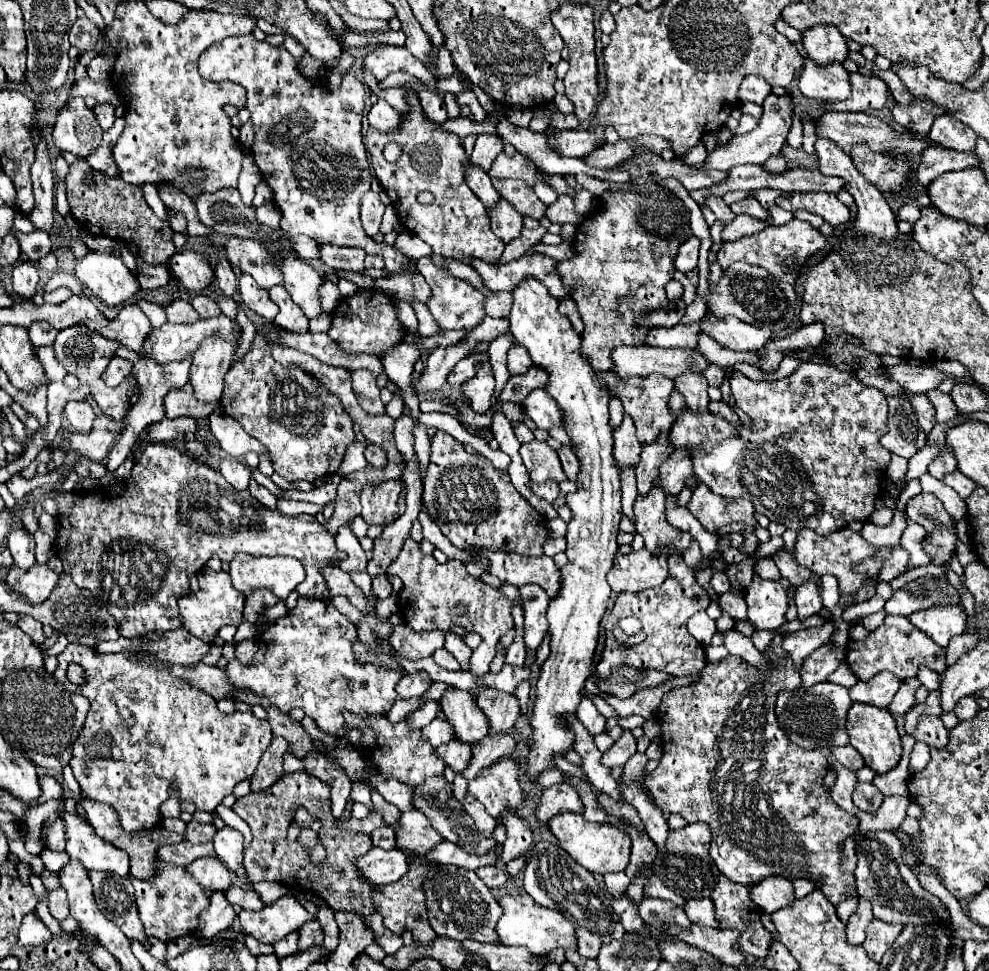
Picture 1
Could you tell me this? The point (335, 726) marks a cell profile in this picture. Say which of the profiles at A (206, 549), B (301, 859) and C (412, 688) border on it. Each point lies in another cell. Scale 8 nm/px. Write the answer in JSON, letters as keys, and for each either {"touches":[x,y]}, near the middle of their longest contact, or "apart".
{"A":{"touches":[314,598]},"B":"apart","C":{"touches":[396,684]}}

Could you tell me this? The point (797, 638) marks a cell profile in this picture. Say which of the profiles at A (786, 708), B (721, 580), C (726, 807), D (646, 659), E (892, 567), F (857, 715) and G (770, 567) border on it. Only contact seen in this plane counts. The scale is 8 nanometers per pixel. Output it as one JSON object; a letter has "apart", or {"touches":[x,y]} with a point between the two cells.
{"A":"apart","B":"apart","C":{"touches":[788,652]},"D":"apart","E":"apart","F":"apart","G":"apart"}

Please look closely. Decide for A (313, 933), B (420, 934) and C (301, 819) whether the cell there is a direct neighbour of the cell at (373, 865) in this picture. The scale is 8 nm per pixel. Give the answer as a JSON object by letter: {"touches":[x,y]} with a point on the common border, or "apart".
{"A":"apart","B":{"touches":[400,878]},"C":"apart"}

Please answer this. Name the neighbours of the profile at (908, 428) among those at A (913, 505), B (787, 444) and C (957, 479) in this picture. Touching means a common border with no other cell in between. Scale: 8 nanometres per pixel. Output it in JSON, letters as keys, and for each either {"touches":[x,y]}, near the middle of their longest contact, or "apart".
{"A":"apart","B":{"touches":[886,428]},"C":"apart"}

